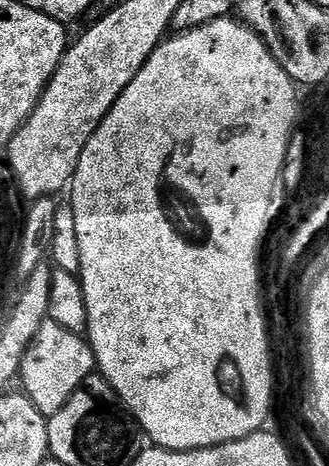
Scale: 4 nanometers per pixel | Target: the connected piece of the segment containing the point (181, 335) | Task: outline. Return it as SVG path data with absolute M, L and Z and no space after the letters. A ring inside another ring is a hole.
M227 16L220 20L212 20L208 24L204 24L195 30L184 30L175 33L173 36L167 37L152 52L152 56L144 64L144 68L140 68L140 72L132 80L132 84L128 84L128 88L124 88L122 95L116 100L116 104L108 112L106 119L100 124L100 128L96 128L96 132L92 136L92 140L88 140L88 144L84 148L84 152L78 161L78 167L74 173L74 181L68 187L68 204L74 209L76 216L76 236L80 240L80 268L77 275L82 279L82 287L84 288L84 304L88 304L88 324L86 325L85 337L90 343L92 352L94 353L94 361L96 363L97 373L106 379L108 385L118 393L118 399L122 405L130 411L130 417L140 427L141 433L147 439L150 438L155 447L164 450L203 450L209 446L223 446L225 442L235 442L241 438L246 438L250 434L259 433L263 429L262 426L271 417L266 410L266 340L258 338L258 289L254 285L254 273L252 272L252 255L258 250L258 238L260 232L264 229L264 221L266 214L272 213L272 196L274 195L274 178L278 178L280 167L282 167L282 150L286 150L286 134L290 134L290 122L294 122L294 101L299 98L299 87L288 76L288 72L284 72L284 68L280 68L280 64L272 56L272 52L267 48L266 42L259 34L255 34L249 26L241 21L235 20L233 17ZM162 170L166 170L166 174L191 174L192 172L204 172L204 213L208 215L210 222L210 231L212 231L212 245L204 248L201 252L188 252L187 247L181 247L176 244L176 240L172 237L172 232L164 226L162 213L156 208L156 200L158 199L158 178L162 178Z

